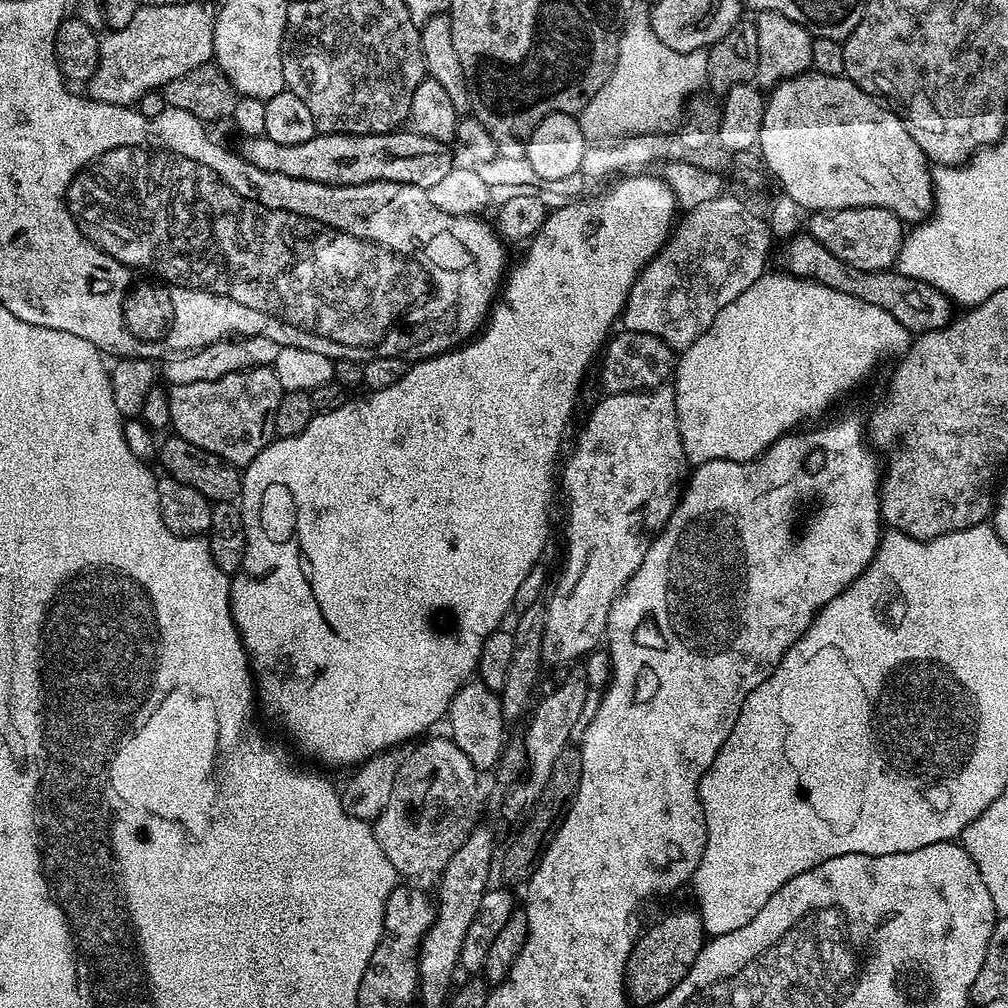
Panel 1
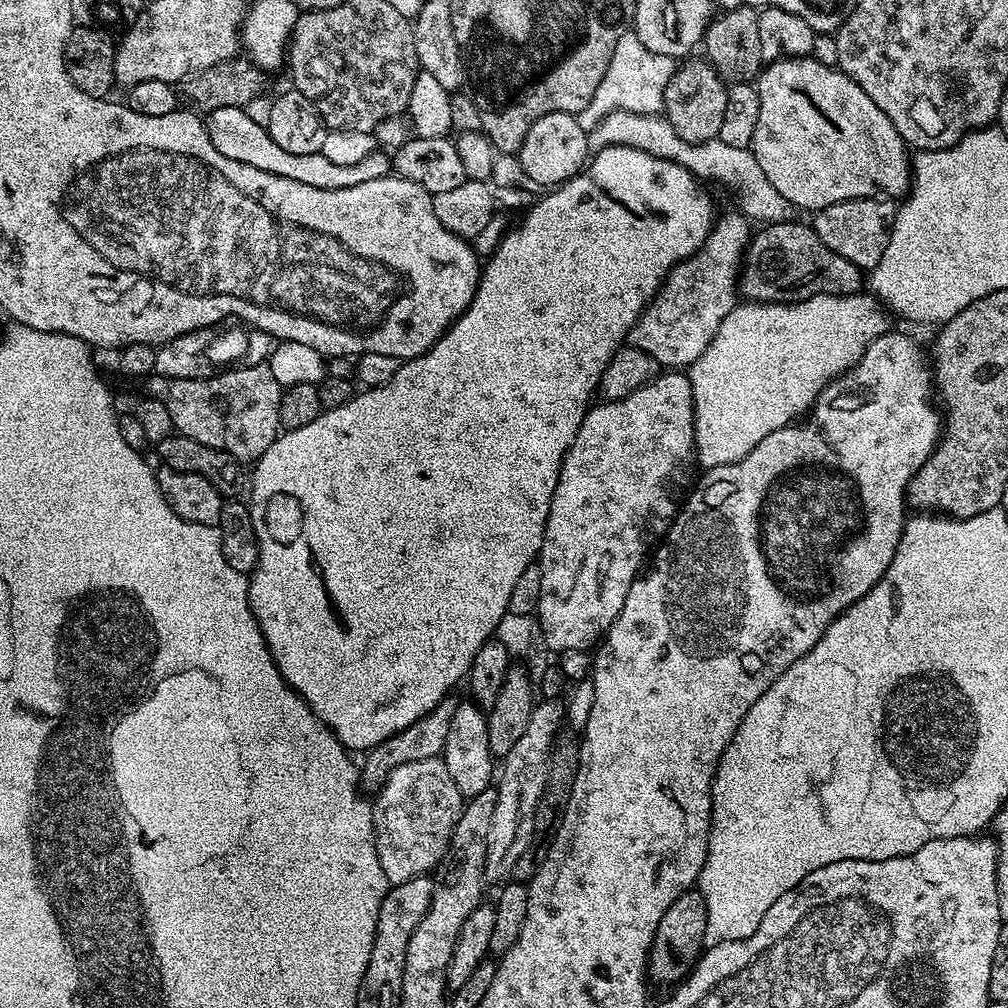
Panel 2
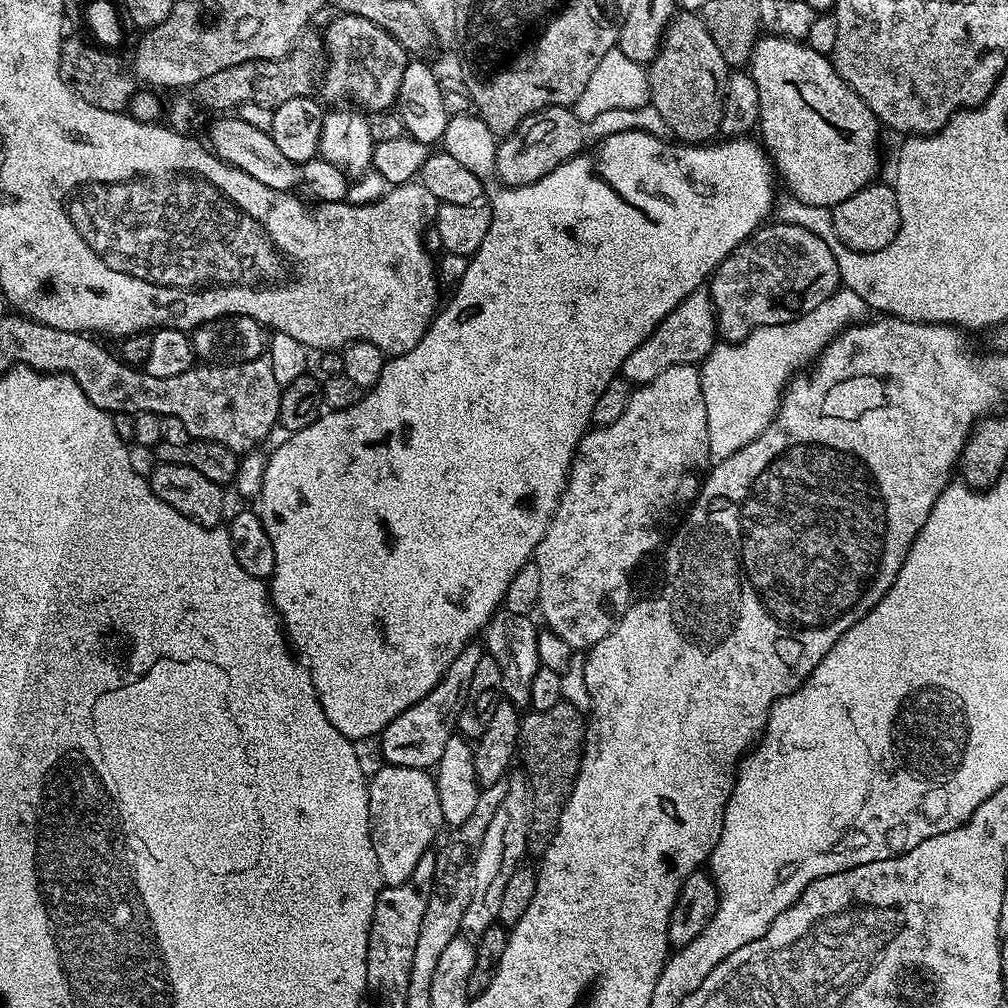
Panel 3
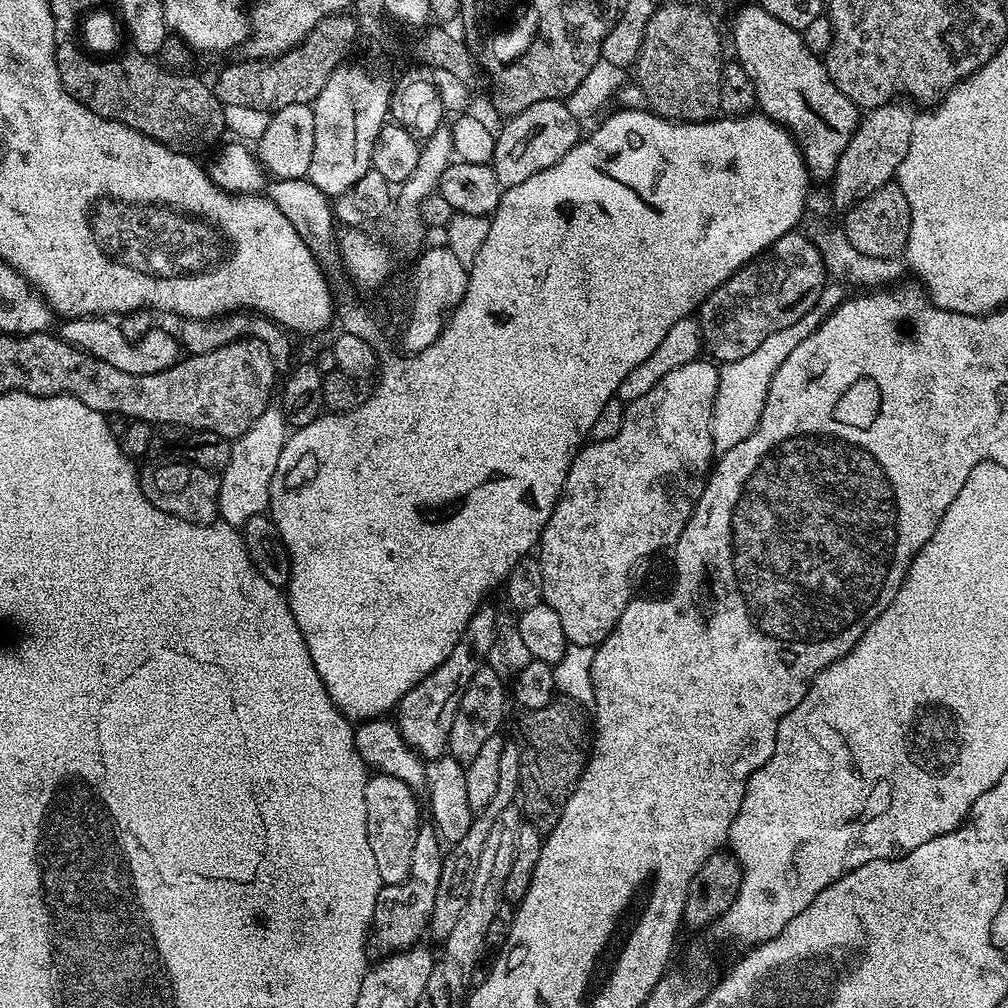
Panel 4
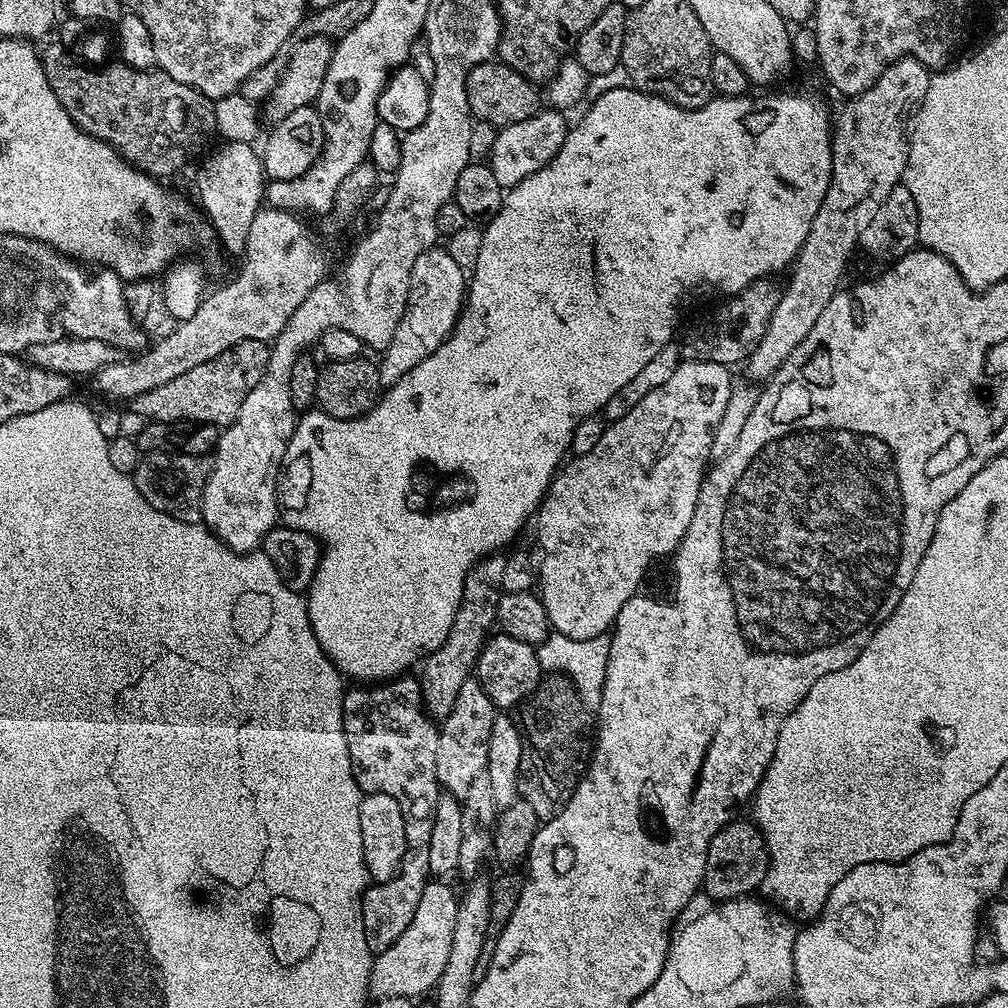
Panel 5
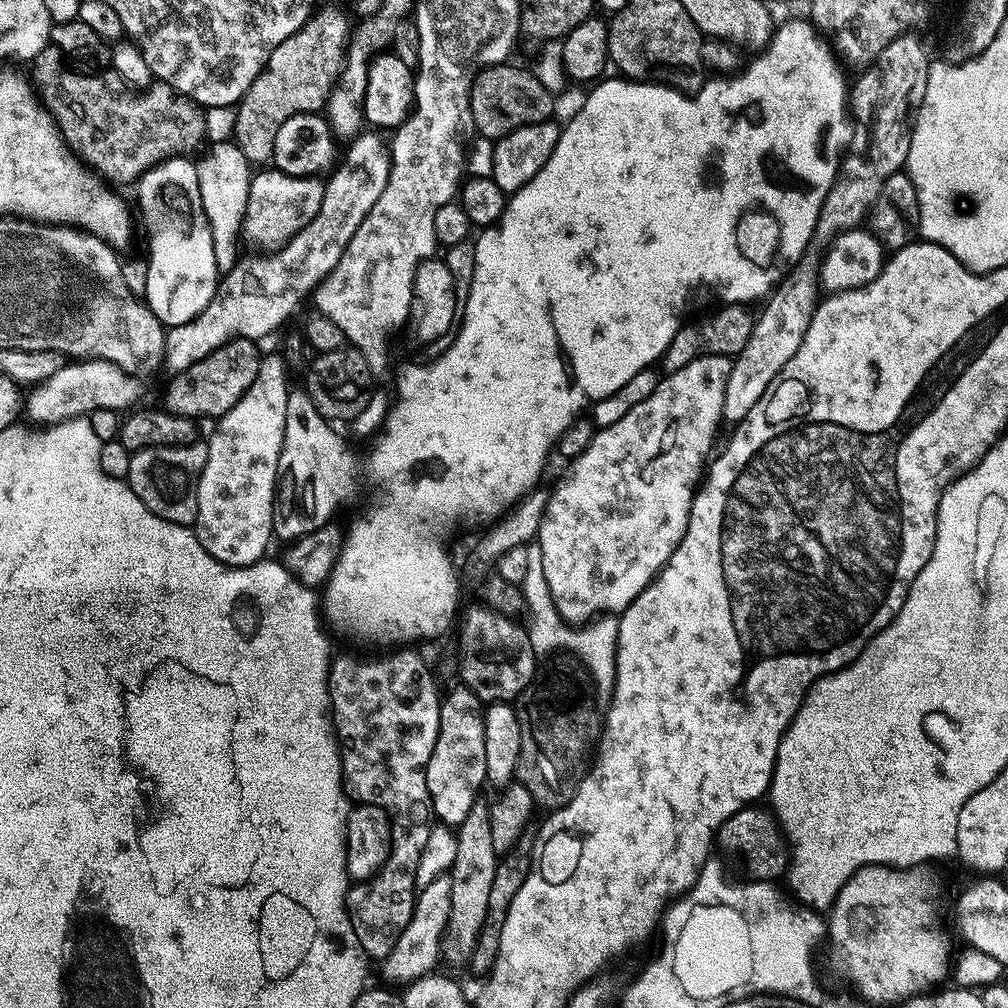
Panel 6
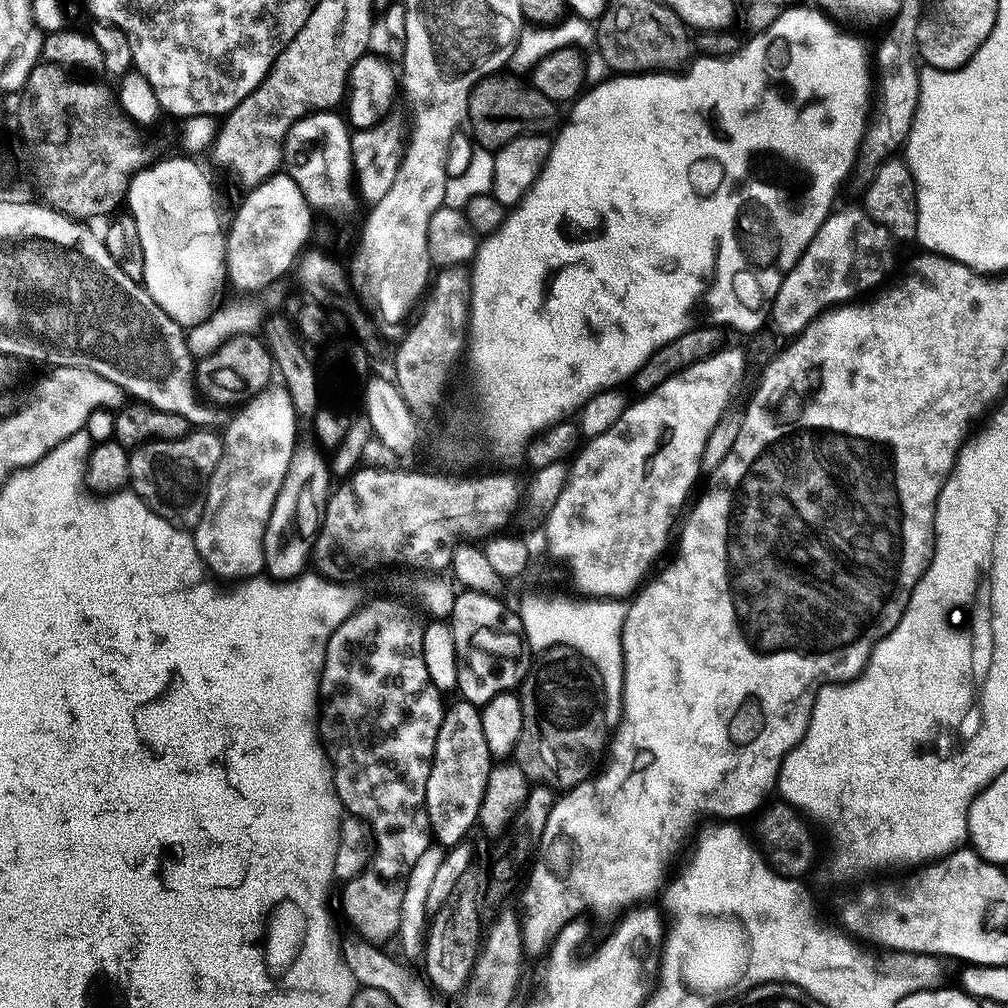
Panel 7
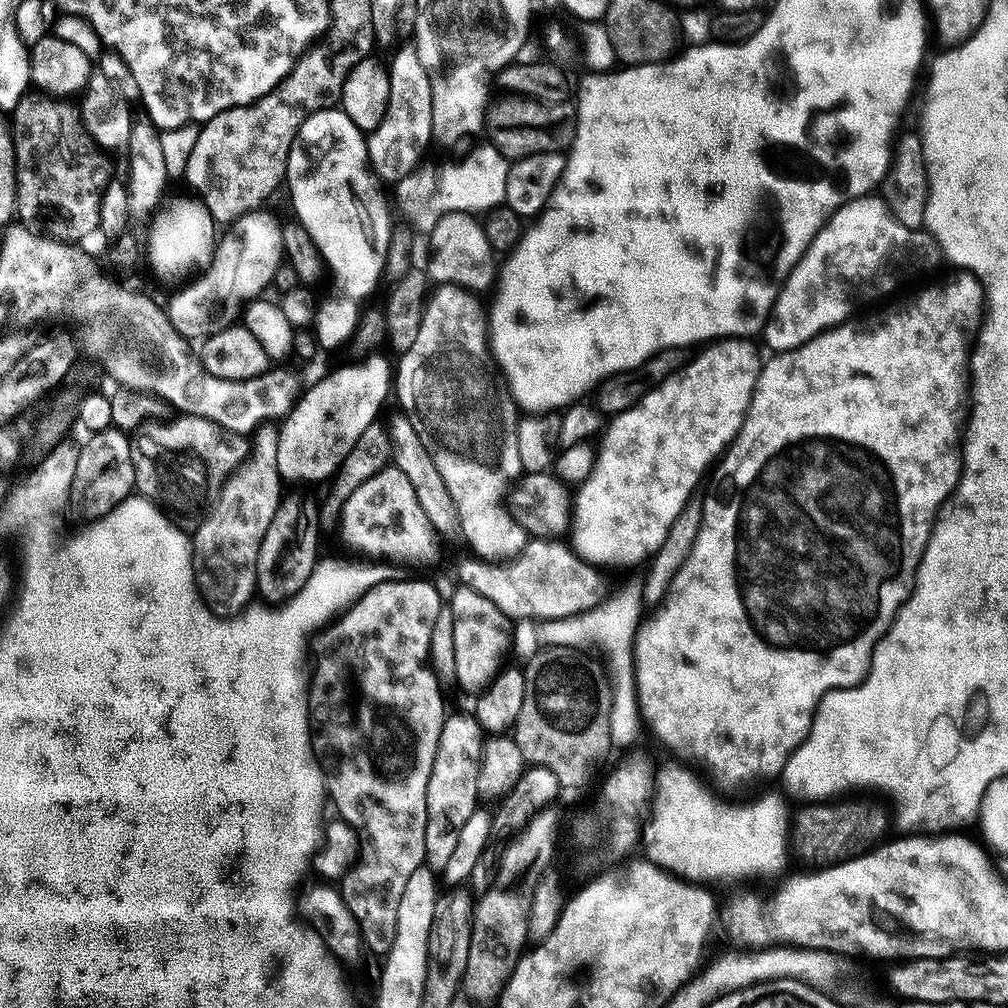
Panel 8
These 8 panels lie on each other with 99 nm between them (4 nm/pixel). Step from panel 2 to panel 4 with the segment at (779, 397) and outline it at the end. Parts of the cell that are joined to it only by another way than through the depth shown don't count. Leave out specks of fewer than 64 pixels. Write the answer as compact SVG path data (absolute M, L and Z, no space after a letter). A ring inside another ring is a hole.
M840 282L829 283L825 287L824 293L818 298L818 302L806 315L798 318L798 322L770 334L762 342L762 346L758 346L758 350L750 350L750 354L746 354L744 358L727 361L719 369L718 388L712 407L713 453L722 454L726 450L738 446L738 442L745 440L756 429L766 402L768 387L778 366L782 366L782 362L786 362L790 350L794 350L794 346L798 346L798 342L802 342L809 336L824 321L825 316L833 312L846 299L843 287L845 288L845 285Z

